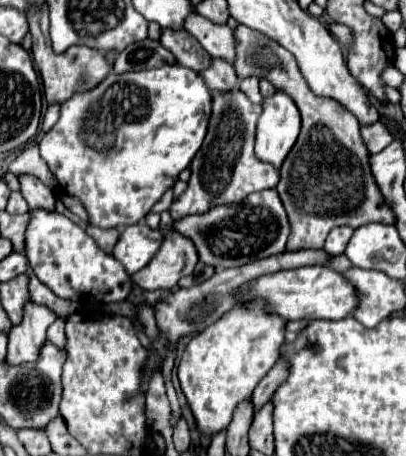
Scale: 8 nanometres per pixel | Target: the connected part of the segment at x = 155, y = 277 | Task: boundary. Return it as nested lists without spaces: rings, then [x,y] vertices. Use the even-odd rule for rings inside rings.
[[[162,212],[160,216],[162,216],[162,220],[160,220],[162,236],[168,236],[168,252],[162,252],[162,248],[160,248],[160,252],[154,254],[154,258],[146,264],[146,268],[142,268],[140,272],[136,272],[132,276],[134,282],[140,284],[144,290],[160,290],[160,288],[166,290],[166,288],[174,288],[180,278],[192,274],[192,270],[194,270],[194,266],[198,262],[198,252],[196,252],[194,242],[174,230],[174,220],[170,220],[170,214],[168,212]]]

